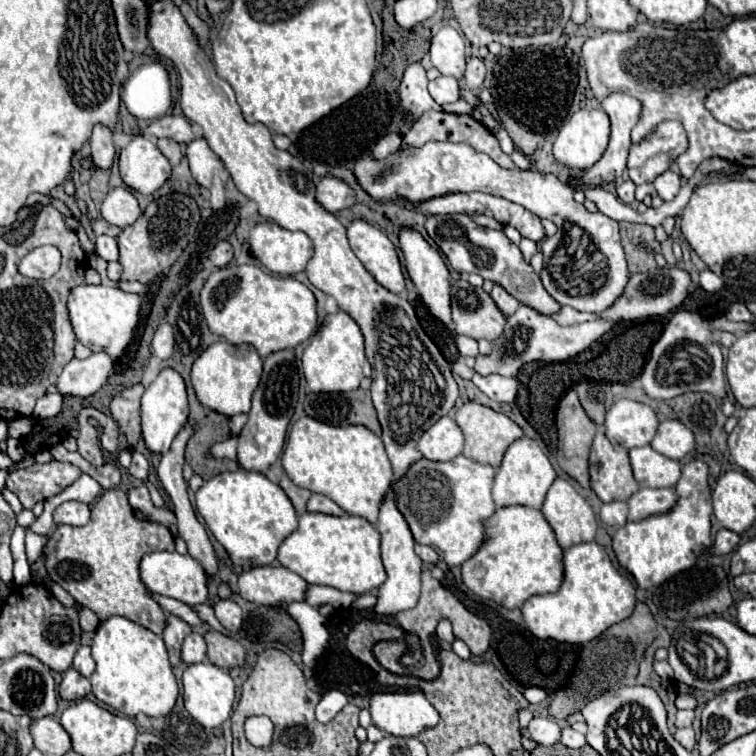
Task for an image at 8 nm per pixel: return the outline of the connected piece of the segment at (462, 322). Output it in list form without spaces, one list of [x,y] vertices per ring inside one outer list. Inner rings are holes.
[[[465,280],[453,282],[451,310],[457,334],[473,340],[485,338],[489,342],[503,336],[503,324],[507,324],[507,316],[499,312],[497,304],[483,288],[471,286]]]

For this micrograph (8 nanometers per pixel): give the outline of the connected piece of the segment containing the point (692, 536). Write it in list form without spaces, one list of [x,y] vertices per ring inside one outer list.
[[[691,460],[683,466],[677,490],[677,504],[667,514],[649,516],[641,522],[627,522],[613,534],[613,552],[619,564],[647,590],[663,584],[671,576],[697,564],[701,552],[711,546],[711,488],[707,484],[707,464]]]

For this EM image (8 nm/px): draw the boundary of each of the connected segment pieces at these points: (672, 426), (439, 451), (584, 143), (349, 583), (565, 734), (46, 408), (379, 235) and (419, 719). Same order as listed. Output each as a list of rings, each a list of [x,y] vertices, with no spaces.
[[[665,420],[659,424],[659,430],[651,442],[651,448],[659,454],[681,460],[695,448],[693,432],[679,420]]]
[[[443,416],[429,430],[423,432],[417,450],[427,460],[435,460],[435,462],[453,460],[463,450],[463,432],[453,418]]]
[[[579,110],[561,128],[553,156],[569,168],[589,168],[605,152],[609,142],[609,116],[601,110]]]
[[[305,512],[299,516],[299,528],[283,540],[277,560],[299,574],[307,584],[333,586],[351,594],[365,594],[379,588],[387,574],[381,564],[379,532],[361,516],[329,516]]]
[[[565,726],[561,732],[561,744],[565,744],[567,748],[581,748],[585,746],[585,736],[573,730],[571,726]]]
[[[49,392],[49,394],[45,394],[43,398],[37,400],[33,416],[35,418],[53,418],[53,416],[59,414],[61,402],[63,402],[63,396],[59,392]]]
[[[355,220],[347,228],[349,244],[361,264],[383,284],[387,290],[401,294],[405,290],[405,276],[393,242],[375,226],[365,220]]]
[[[419,690],[374,693],[369,696],[369,710],[377,728],[403,738],[417,736],[439,722],[439,712]]]

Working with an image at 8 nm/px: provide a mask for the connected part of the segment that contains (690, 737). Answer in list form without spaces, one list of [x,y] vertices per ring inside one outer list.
[[[679,728],[679,730],[675,732],[675,740],[677,740],[681,746],[685,746],[687,750],[693,750],[693,746],[697,744],[693,728]]]

